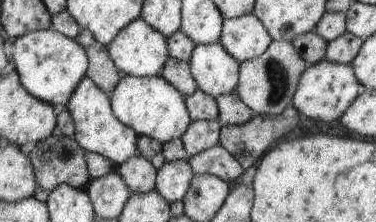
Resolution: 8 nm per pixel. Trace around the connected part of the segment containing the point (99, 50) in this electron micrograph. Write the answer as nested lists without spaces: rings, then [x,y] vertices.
[[[84,29],[75,39],[88,51],[89,78],[93,79],[99,88],[110,94],[124,75],[117,67],[117,64],[113,62],[113,58],[109,55],[108,47],[100,43],[91,31]]]

